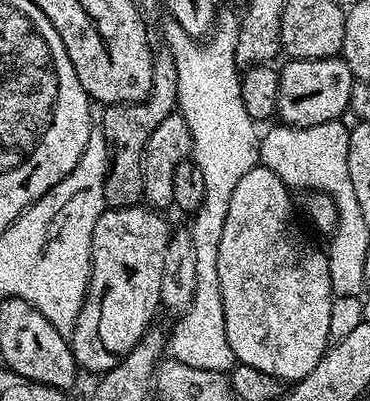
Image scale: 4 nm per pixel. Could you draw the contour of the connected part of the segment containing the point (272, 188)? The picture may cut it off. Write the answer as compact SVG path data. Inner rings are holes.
M260 164L252 165L241 180L237 180L237 188L233 188L233 196L229 200L229 216L225 216L225 229L221 231L221 248L217 248L217 280L221 288L221 300L225 312L225 336L229 340L229 348L233 348L238 365L257 368L257 372L265 372L279 379L284 384L294 384L301 381L323 359L329 349L330 306L333 299L331 281L329 280L329 260L322 249L318 250L297 227L291 223L292 191L279 179L276 172Z

